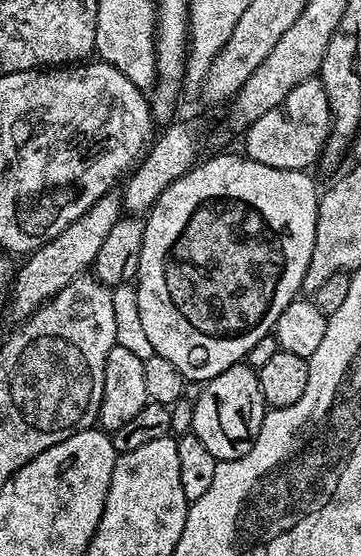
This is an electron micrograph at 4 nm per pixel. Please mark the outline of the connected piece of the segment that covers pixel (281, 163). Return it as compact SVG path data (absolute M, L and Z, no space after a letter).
M310 78L302 84L298 84L286 97L283 104L272 107L268 115L260 115L256 123L252 123L244 134L246 140L245 156L256 163L264 163L264 167L276 167L277 169L301 169L309 170L313 161L317 162L322 156L322 148L330 137L330 104L327 93L323 89L321 80Z

